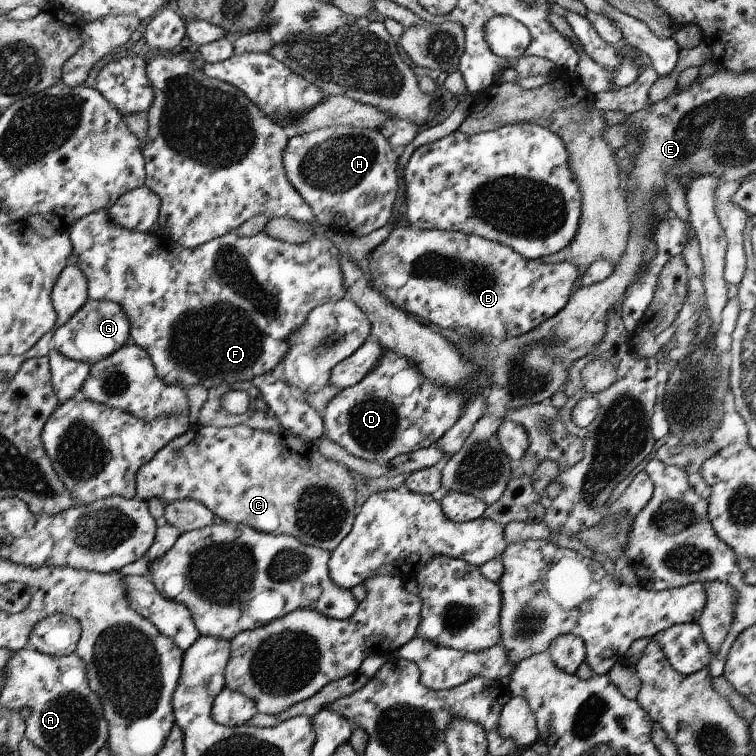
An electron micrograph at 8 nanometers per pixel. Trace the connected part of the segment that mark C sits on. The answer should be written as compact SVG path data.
M196 424L193 426L193 430L190 434L172 439L162 450L160 450L154 458L143 464L140 471L135 476L136 490L135 497L140 500L149 501L151 498L157 498L161 500L165 506L170 503L182 500L192 499L193 501L202 503L206 508L209 508L216 516L216 518L226 521L228 523L242 523L260 532L276 533L277 535L292 535L298 540L301 540L305 545L315 546L328 552L332 552L345 536L351 531L355 514L354 508L356 498L356 483L354 474L350 472L345 466L324 458L319 453L317 443L308 443L303 441L300 437L293 435L290 431L282 428L280 433L264 432L250 428L246 425L236 425L232 427L216 428L211 426L204 426Z

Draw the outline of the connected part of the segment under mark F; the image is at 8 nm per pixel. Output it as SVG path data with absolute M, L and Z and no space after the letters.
M109 208L99 210L77 220L68 232L73 252L78 256L77 267L85 275L87 280L87 295L95 301L112 301L122 306L131 323L130 342L146 349L155 365L158 376L168 385L182 386L185 390L191 386L201 384L204 388L220 386L222 383L240 387L240 382L252 381L260 375L273 373L275 366L283 361L290 348L290 338L296 330L303 327L307 322L308 313L316 307L330 301L337 301L347 294L344 288L343 272L339 260L343 254L342 250L328 238L310 239L302 244L292 244L280 239L272 238L265 230L251 237L240 236L235 230L227 235L209 240L200 247L186 248L172 240L168 234L156 234L154 232L138 232L128 230L123 226L113 223Z

